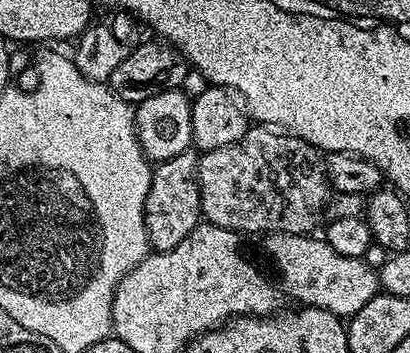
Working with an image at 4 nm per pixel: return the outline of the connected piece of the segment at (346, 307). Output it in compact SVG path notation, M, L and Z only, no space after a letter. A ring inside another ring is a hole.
M267 233L261 241L263 247L266 248L267 255L274 260L274 269L279 277L277 280L285 296L298 301L296 303L299 306L323 309L337 317L349 319L356 315L356 311L360 311L360 307L364 307L364 303L368 303L368 299L372 299L380 292L376 270L368 267L368 263L361 257L339 255L338 252L332 251L330 244L321 236L304 233Z

